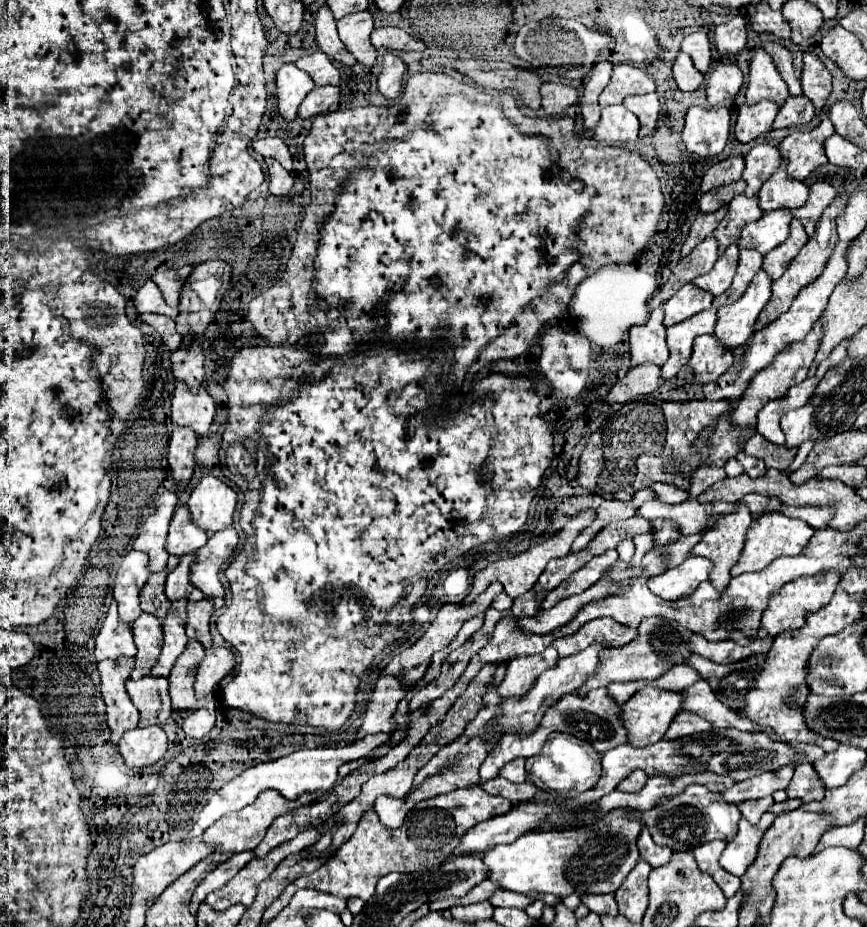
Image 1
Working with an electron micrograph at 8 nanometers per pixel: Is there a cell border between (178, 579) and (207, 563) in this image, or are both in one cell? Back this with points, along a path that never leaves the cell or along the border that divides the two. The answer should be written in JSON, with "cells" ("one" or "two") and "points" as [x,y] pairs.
{"cells":"two","points":[[195,553],[197,555],[197,561],[192,565],[192,572],[189,578],[192,582],[192,585],[199,587],[200,591],[204,593],[205,597]]}

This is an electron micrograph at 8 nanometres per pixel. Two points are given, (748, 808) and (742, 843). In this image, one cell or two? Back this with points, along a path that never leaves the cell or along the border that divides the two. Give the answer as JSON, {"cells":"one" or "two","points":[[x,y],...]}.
{"cells":"two","points":[[742,818],[747,819],[750,823],[756,824],[760,822],[762,815],[770,810]]}

